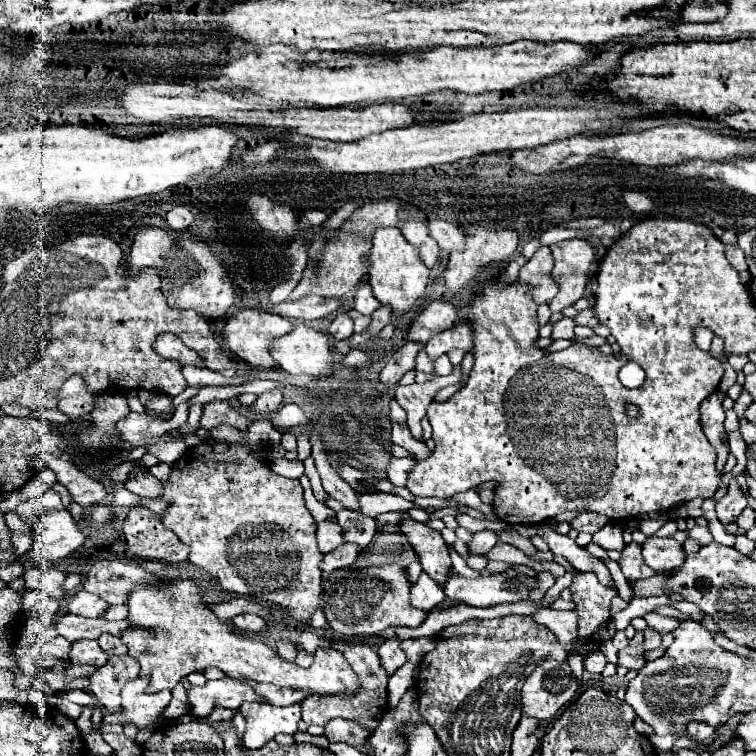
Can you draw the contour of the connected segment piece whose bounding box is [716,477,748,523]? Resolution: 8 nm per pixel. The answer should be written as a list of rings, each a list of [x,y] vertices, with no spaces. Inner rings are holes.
[[[732,477],[728,485],[728,495],[716,505],[716,511],[718,515],[724,515],[724,523],[730,523],[742,513],[746,505],[748,505],[748,495],[740,489],[736,477]]]

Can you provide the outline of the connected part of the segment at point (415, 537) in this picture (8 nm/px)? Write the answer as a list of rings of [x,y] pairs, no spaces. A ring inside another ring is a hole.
[[[410,517],[402,519],[402,531],[408,537],[408,543],[418,553],[418,559],[424,567],[424,571],[442,587],[446,579],[452,577],[452,563],[448,555],[448,545],[444,543],[442,535],[434,529],[430,529],[424,523],[418,523]]]

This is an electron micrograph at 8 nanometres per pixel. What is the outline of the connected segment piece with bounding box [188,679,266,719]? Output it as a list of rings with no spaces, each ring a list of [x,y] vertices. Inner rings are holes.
[[[222,679],[222,681],[208,681],[204,687],[192,685],[188,689],[188,713],[194,717],[208,717],[216,707],[238,709],[244,701],[266,701],[258,697],[252,687],[236,681],[236,679]]]

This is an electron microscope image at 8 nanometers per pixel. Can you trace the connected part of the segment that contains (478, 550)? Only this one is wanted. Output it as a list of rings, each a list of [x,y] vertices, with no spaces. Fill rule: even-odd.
[[[480,531],[480,533],[474,533],[474,539],[468,543],[468,549],[476,555],[484,555],[488,553],[498,541],[498,535],[492,533],[492,531]]]

